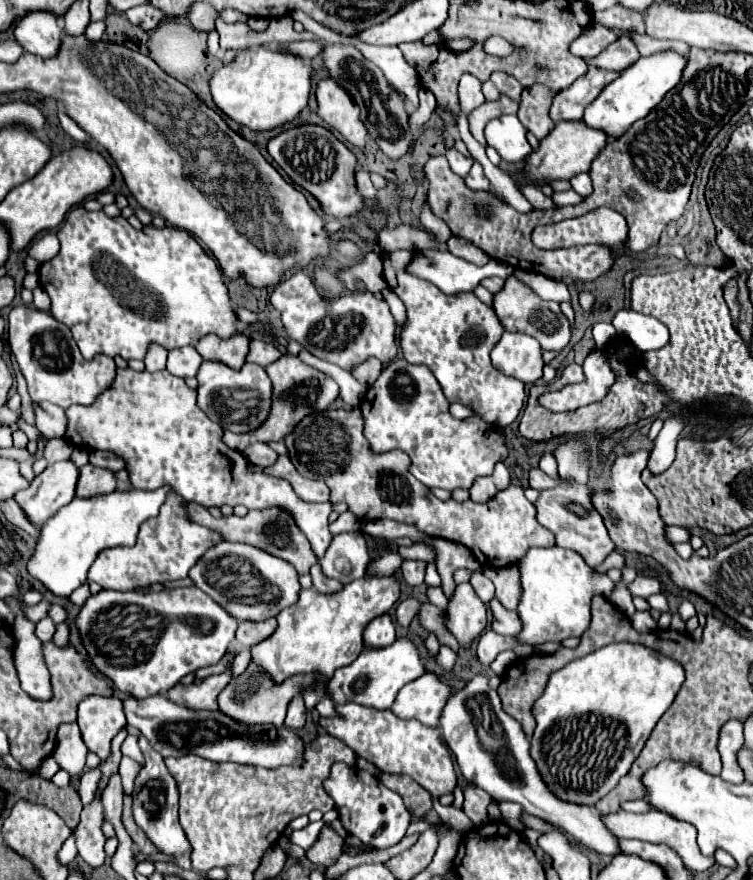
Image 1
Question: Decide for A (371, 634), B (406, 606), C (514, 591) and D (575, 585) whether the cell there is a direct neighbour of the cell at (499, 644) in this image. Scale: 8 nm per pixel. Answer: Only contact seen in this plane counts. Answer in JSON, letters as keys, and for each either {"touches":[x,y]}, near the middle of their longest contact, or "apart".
{"A":"apart","B":"apart","C":"apart","D":{"touches":[523,642]}}

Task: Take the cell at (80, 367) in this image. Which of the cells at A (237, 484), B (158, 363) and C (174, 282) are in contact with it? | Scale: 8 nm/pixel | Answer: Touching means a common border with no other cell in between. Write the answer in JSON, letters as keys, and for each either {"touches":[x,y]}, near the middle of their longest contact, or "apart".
{"A":{"touches":[97,397]},"B":"apart","C":{"touches":[75,340]}}

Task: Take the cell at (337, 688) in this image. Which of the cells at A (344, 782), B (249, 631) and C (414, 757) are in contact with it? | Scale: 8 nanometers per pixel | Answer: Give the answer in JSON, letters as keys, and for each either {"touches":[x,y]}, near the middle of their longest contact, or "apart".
{"A":"apart","B":"apart","C":{"touches":[362,705]}}

